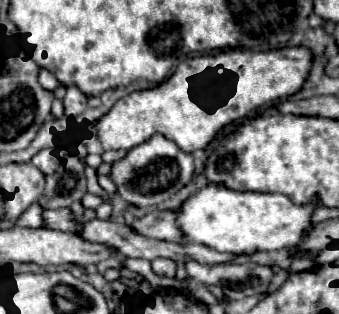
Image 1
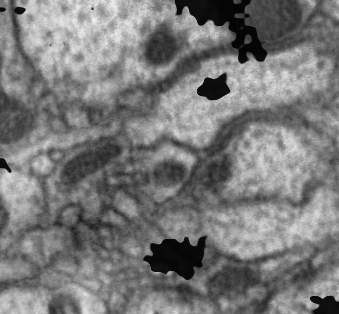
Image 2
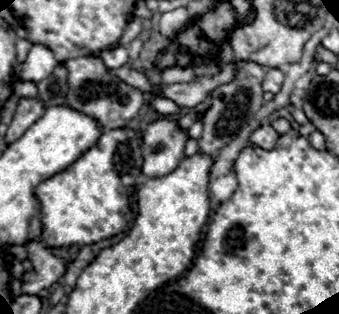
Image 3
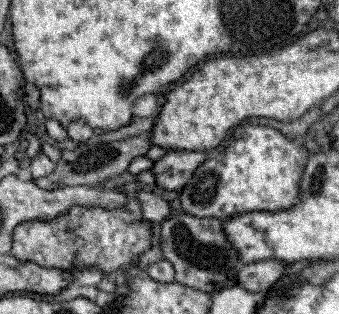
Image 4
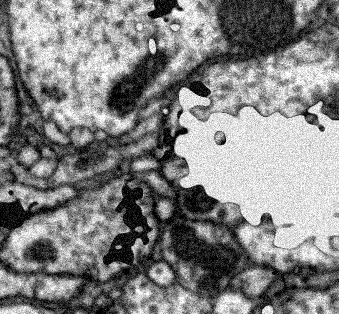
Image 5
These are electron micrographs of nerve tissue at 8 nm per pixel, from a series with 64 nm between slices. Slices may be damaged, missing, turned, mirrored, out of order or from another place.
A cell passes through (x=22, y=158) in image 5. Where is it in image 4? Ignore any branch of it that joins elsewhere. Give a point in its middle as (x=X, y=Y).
(x=33, y=151)

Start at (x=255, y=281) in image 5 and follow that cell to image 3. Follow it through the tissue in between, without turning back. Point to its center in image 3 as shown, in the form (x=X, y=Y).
(x=28, y=111)

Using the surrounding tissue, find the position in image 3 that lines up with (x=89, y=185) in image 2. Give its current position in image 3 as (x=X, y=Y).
(x=222, y=90)

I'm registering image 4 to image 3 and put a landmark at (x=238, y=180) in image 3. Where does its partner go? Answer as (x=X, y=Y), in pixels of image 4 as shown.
(x=124, y=101)

